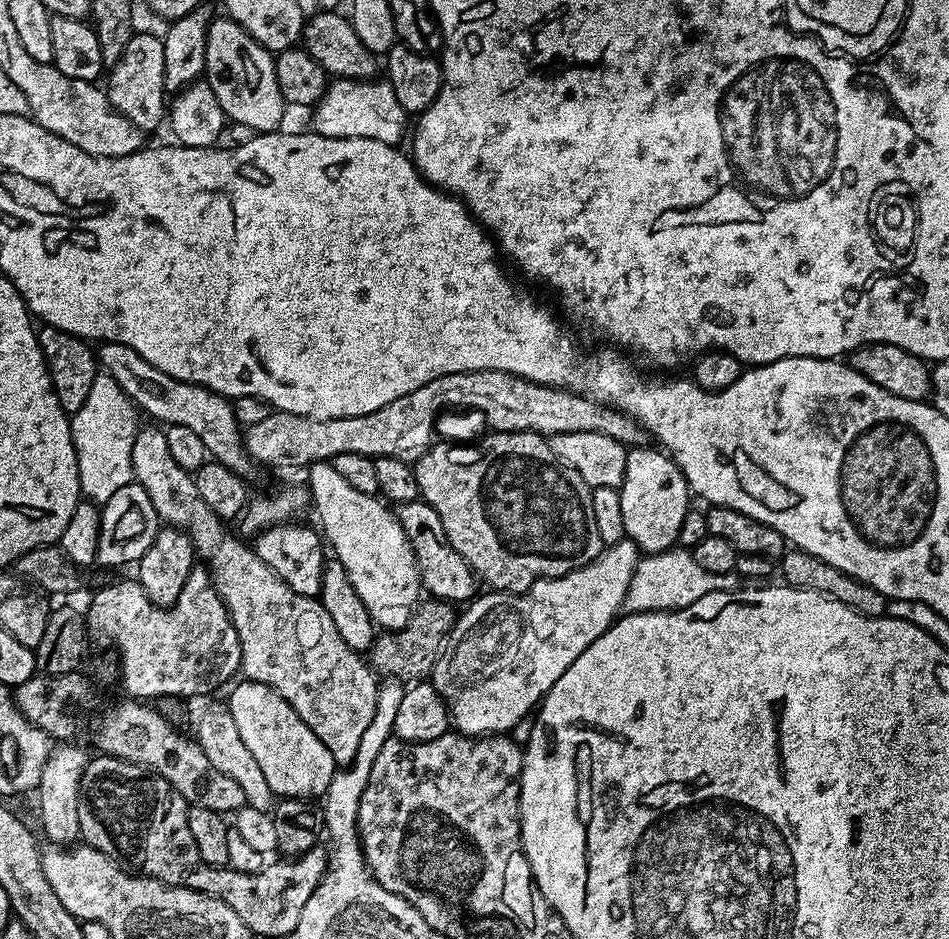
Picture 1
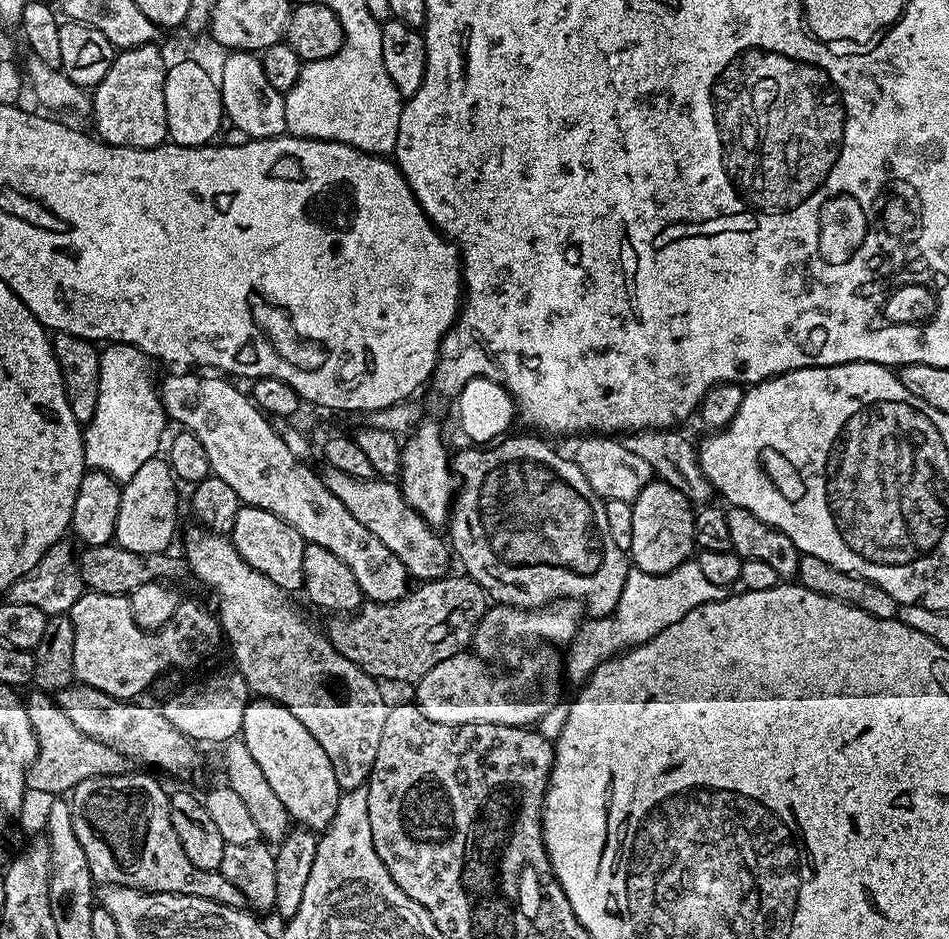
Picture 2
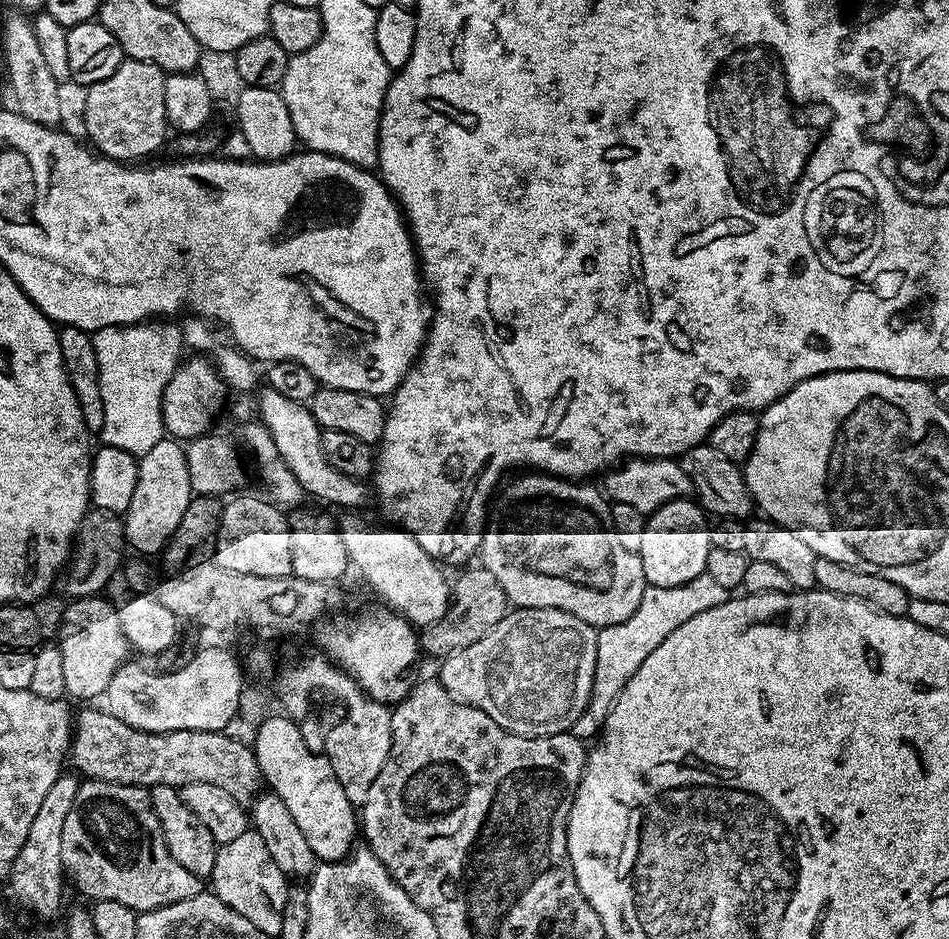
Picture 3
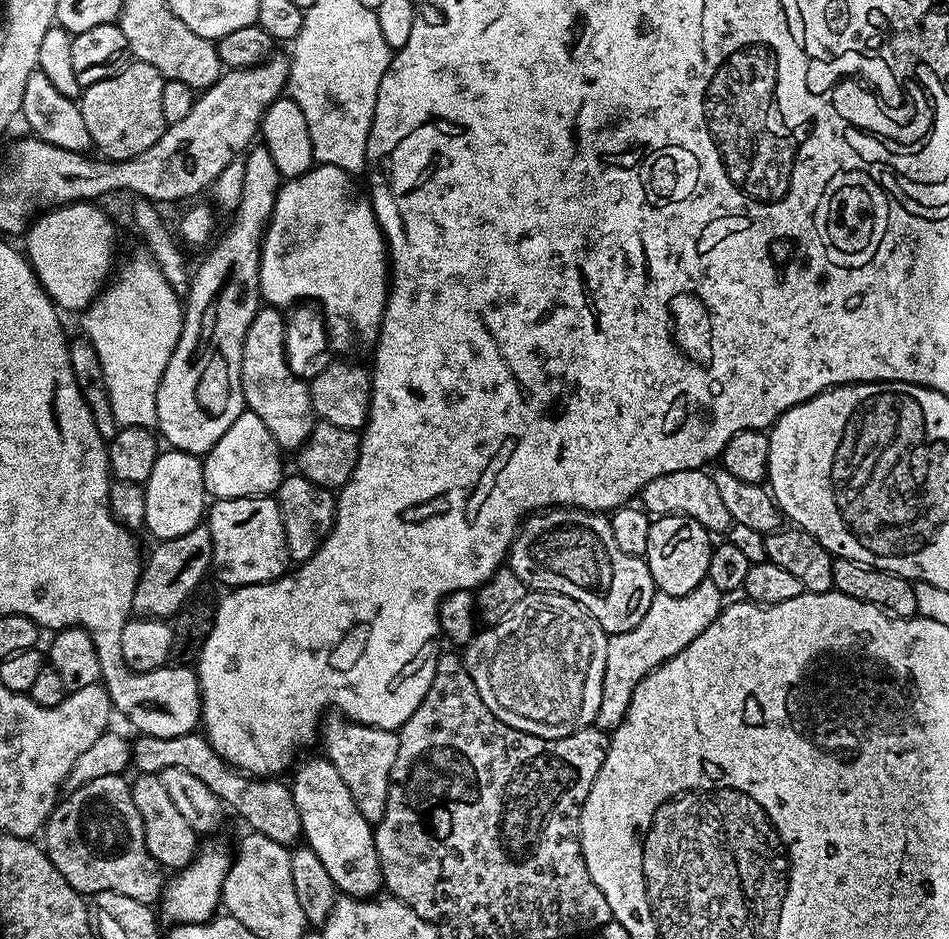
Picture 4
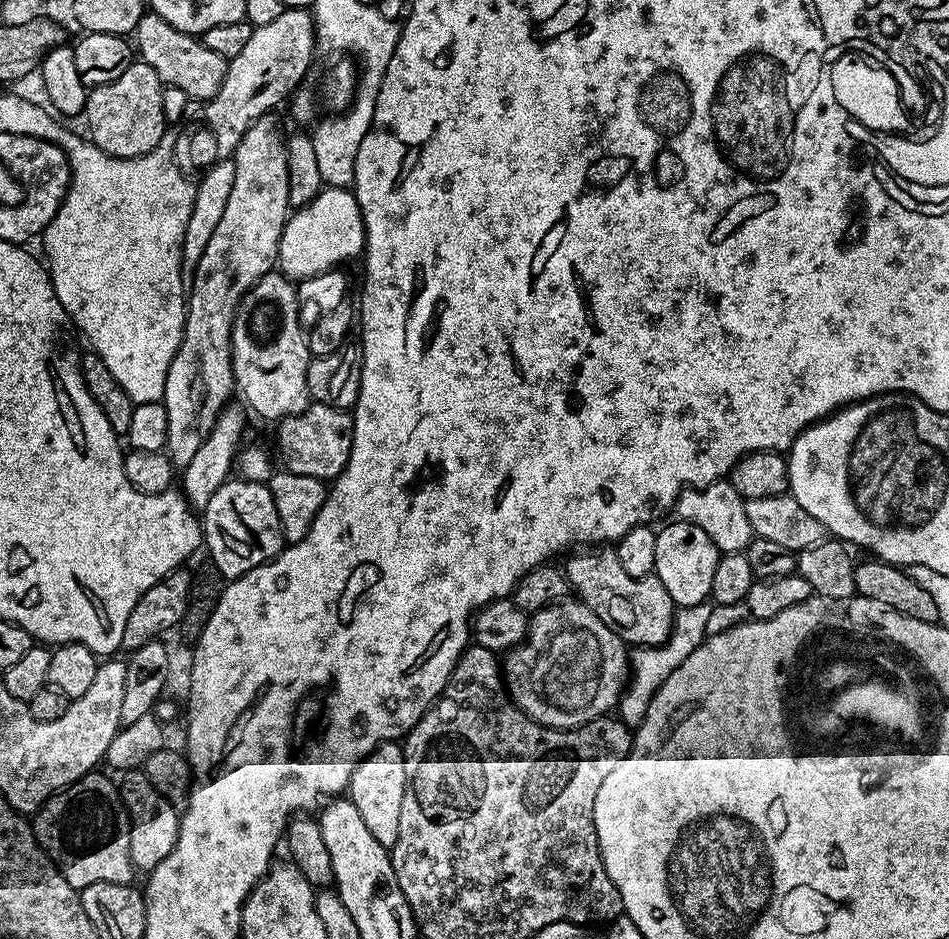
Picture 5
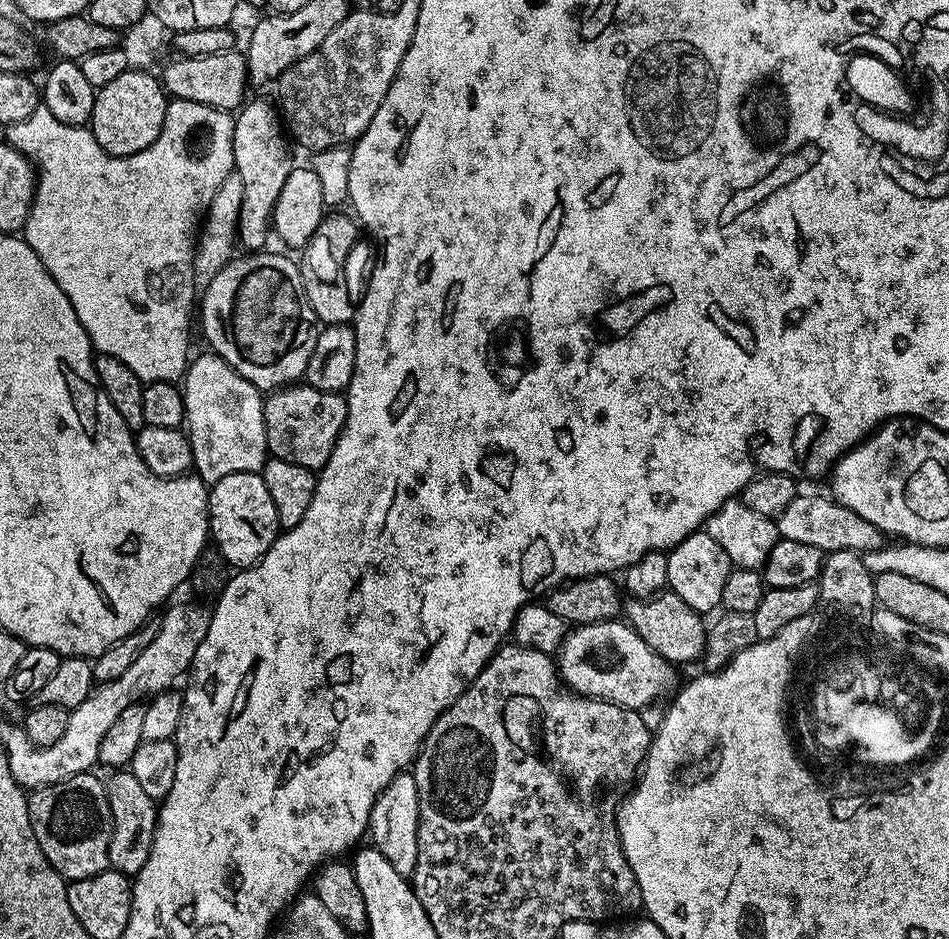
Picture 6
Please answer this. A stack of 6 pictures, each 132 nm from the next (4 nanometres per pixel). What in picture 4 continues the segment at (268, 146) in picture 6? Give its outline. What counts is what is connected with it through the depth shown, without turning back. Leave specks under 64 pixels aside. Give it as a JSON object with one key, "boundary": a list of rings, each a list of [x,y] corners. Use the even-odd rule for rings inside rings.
{"boundary":[[[263,146],[249,147],[243,162],[246,174],[242,202],[231,213],[232,221],[224,237],[211,245],[212,253],[191,273],[189,294],[183,305],[184,329],[158,386],[156,428],[163,443],[199,457],[214,447],[246,409],[240,377],[244,339],[250,322],[262,307],[260,245],[264,243],[264,232],[282,183],[270,150]]]}

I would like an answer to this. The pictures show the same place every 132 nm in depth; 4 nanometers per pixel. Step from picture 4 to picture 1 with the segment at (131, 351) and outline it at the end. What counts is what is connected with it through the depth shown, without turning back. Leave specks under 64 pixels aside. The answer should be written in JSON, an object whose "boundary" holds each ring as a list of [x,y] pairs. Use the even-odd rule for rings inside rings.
{"boundary":[[[102,370],[97,371],[90,395],[82,402],[82,410],[70,416],[80,471],[80,491],[85,501],[103,506],[119,489],[133,483],[132,447],[142,427],[142,421],[136,415],[138,409],[122,386]]]}

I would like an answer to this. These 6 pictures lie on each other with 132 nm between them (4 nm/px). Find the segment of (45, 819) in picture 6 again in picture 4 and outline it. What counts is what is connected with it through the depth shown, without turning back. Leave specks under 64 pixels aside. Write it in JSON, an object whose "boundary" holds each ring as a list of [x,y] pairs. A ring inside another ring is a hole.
{"boundary":[[[123,775],[96,778],[86,782],[80,789],[69,791],[49,814],[48,822],[42,829],[43,836],[42,847],[47,852],[50,862],[54,862],[58,874],[62,874],[66,882],[70,882],[74,891],[81,894],[126,894],[126,898],[134,898],[138,902],[150,905],[155,905],[161,899],[166,872],[158,862],[154,862],[154,858],[150,858],[150,850],[146,850],[142,814],[138,814],[138,806],[134,806],[132,785]]]}

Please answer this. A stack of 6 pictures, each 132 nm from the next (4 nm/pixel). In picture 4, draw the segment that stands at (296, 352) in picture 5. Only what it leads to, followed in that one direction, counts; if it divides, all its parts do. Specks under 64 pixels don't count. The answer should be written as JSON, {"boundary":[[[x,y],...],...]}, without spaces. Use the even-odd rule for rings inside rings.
{"boundary":[[[261,307],[250,322],[244,339],[242,358],[242,394],[246,408],[262,418],[270,434],[281,449],[299,450],[306,442],[314,427],[314,413],[308,384],[295,375],[288,367],[284,349],[285,317],[281,309]]]}

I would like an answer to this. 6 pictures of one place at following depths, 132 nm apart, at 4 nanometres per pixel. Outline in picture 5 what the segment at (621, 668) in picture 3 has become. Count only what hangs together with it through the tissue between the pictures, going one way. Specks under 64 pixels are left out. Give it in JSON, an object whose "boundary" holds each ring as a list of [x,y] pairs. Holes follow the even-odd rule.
{"boundary":[[[708,602],[680,608],[672,624],[670,638],[664,644],[640,646],[631,653],[630,679],[618,701],[618,718],[629,730],[640,727],[662,682],[666,682],[666,678],[670,678],[670,674],[674,674],[674,670],[678,670],[678,666],[682,666],[682,662],[686,662],[686,658],[690,658],[690,654],[694,654],[694,650],[698,650],[698,646],[704,643],[710,632],[708,627],[712,624],[712,611],[713,605]]]}

